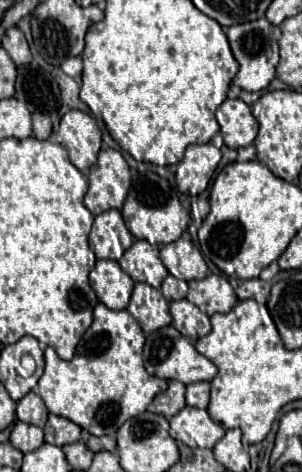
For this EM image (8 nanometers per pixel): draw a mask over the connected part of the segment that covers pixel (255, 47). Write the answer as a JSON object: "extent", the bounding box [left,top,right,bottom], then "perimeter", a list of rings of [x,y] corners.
{"extent":[227,18,279,92],"perimeter":[[[265,18],[253,20],[249,24],[237,24],[227,30],[233,56],[239,62],[239,72],[233,78],[233,84],[237,84],[247,92],[259,92],[269,86],[269,82],[275,78],[275,68],[279,62],[277,36],[279,36],[279,30],[273,28],[273,24],[269,24]]]}

